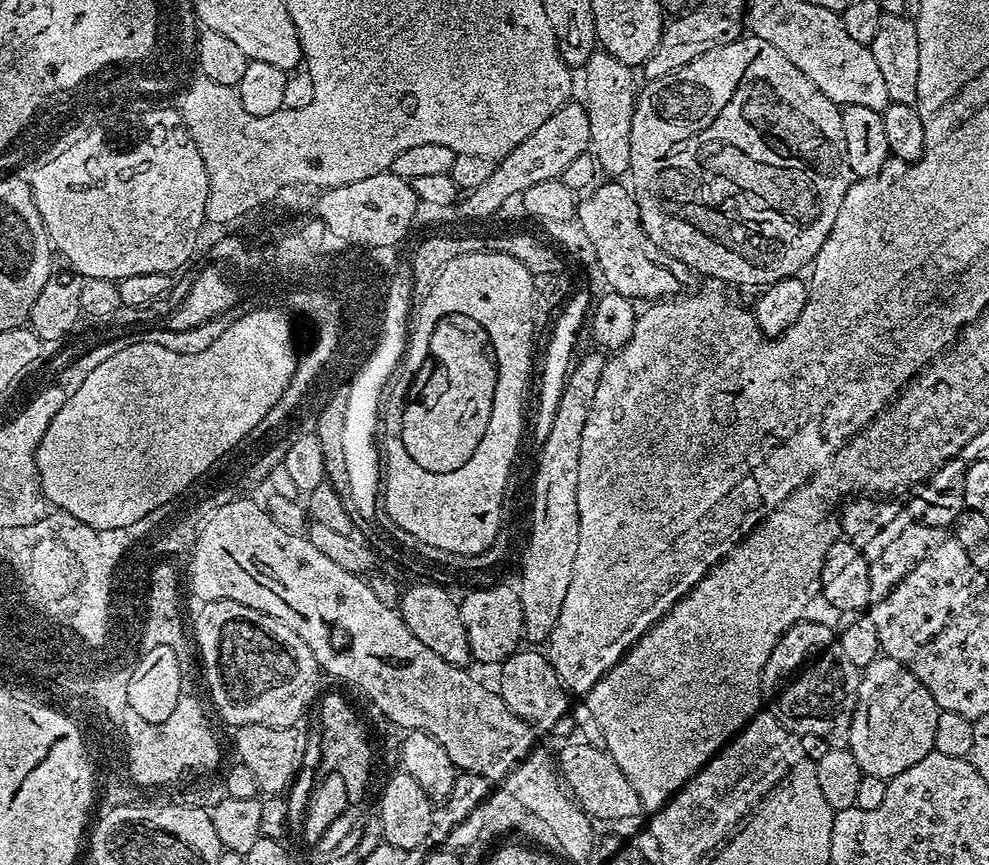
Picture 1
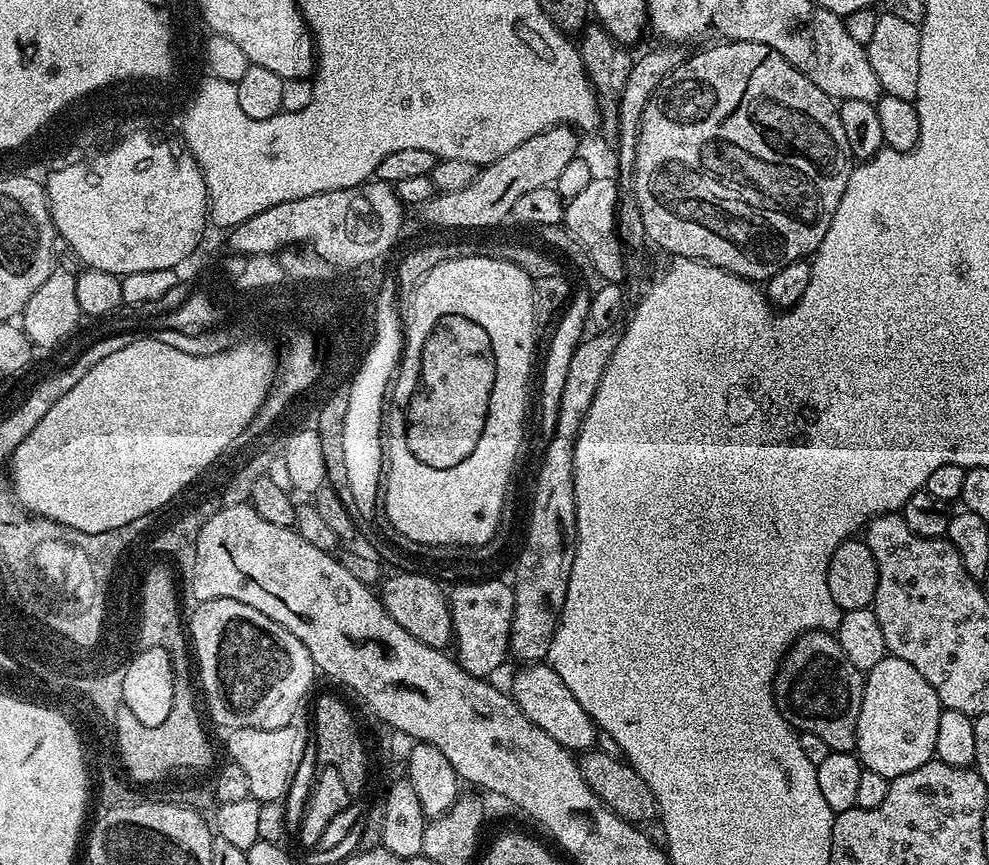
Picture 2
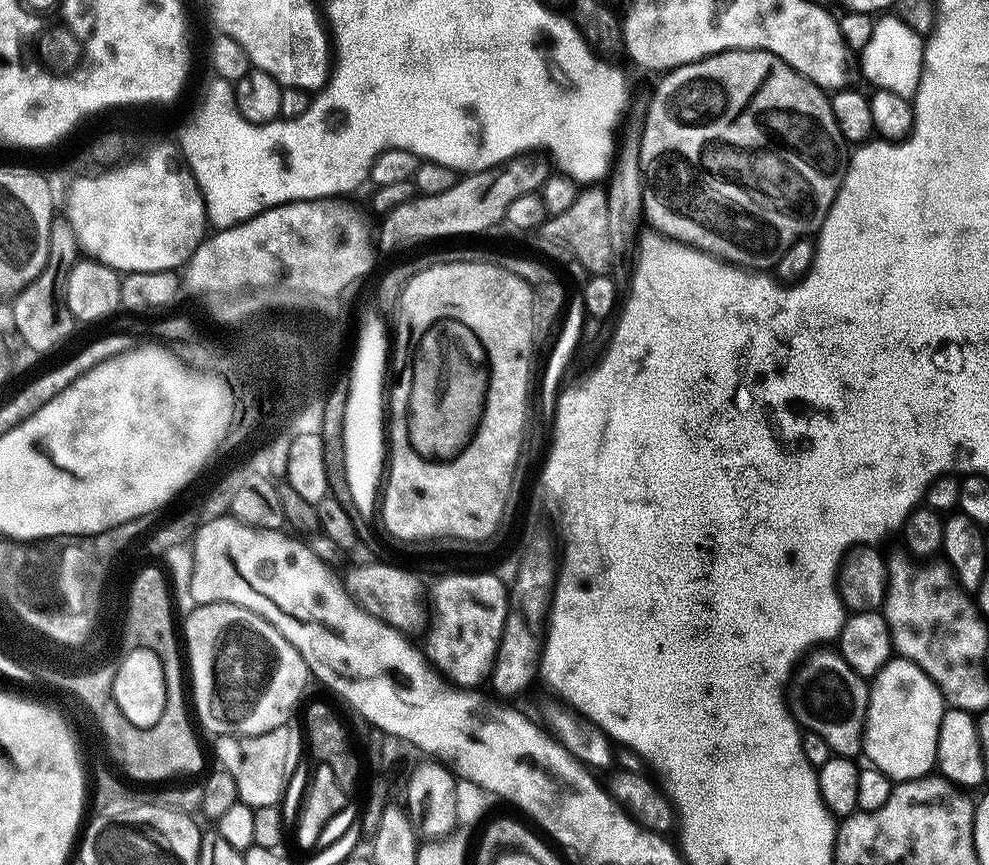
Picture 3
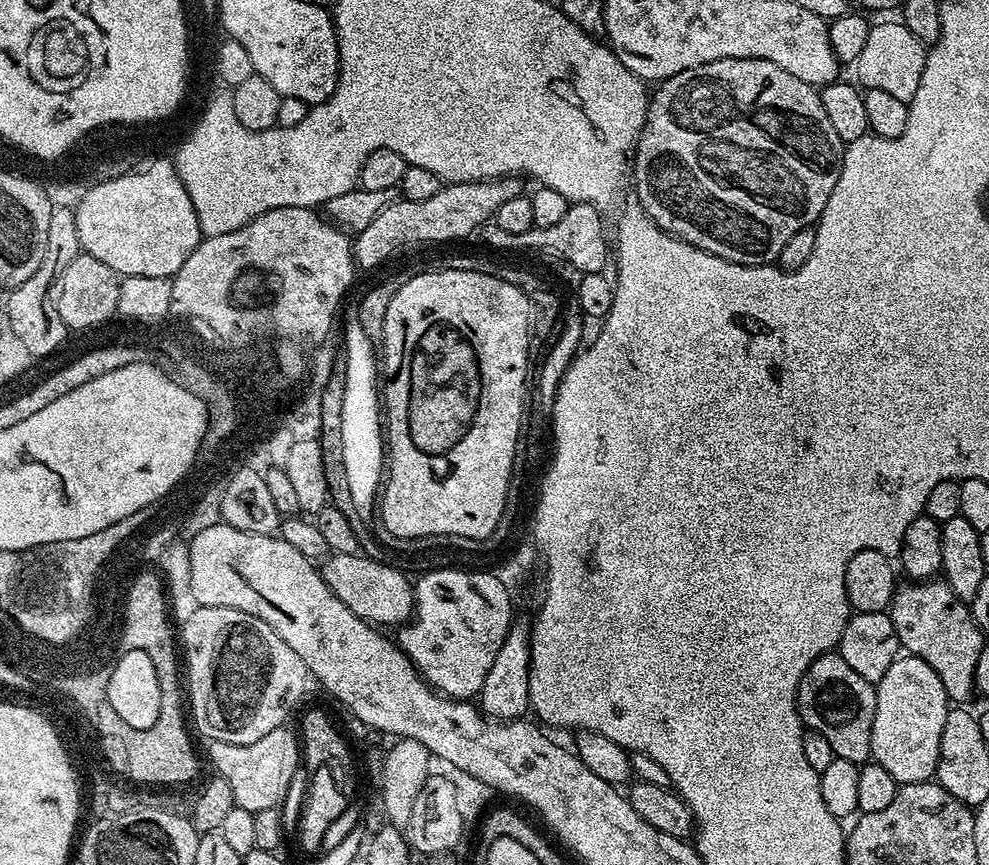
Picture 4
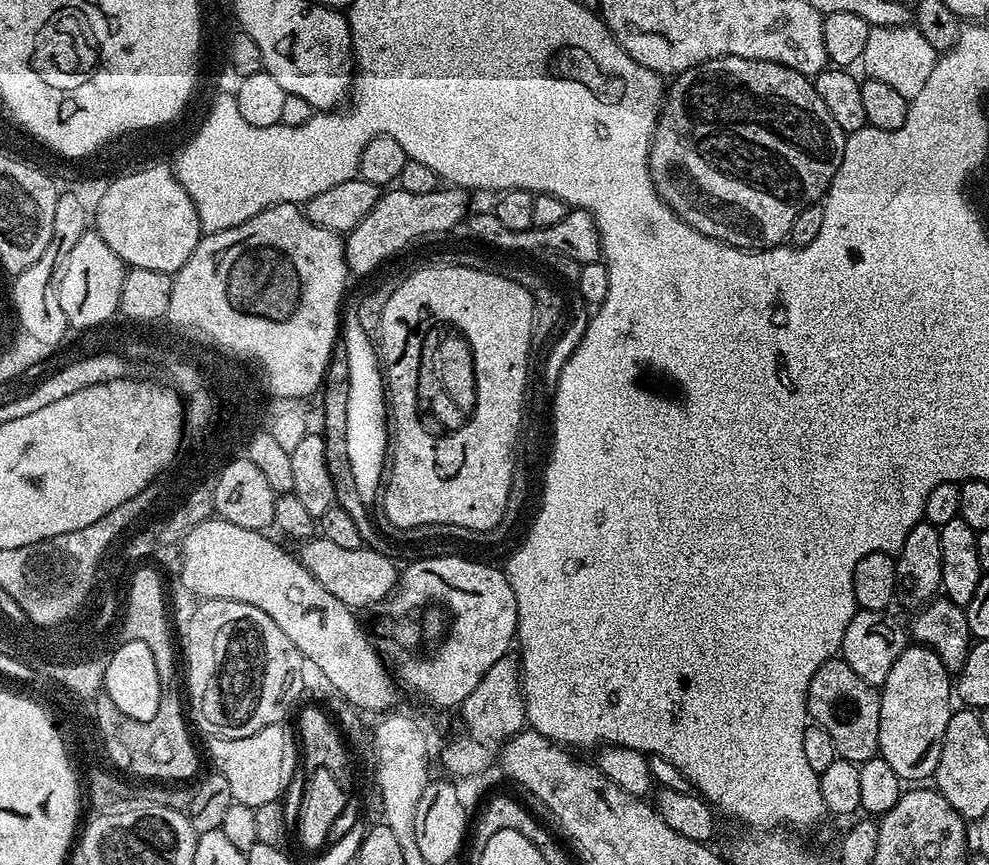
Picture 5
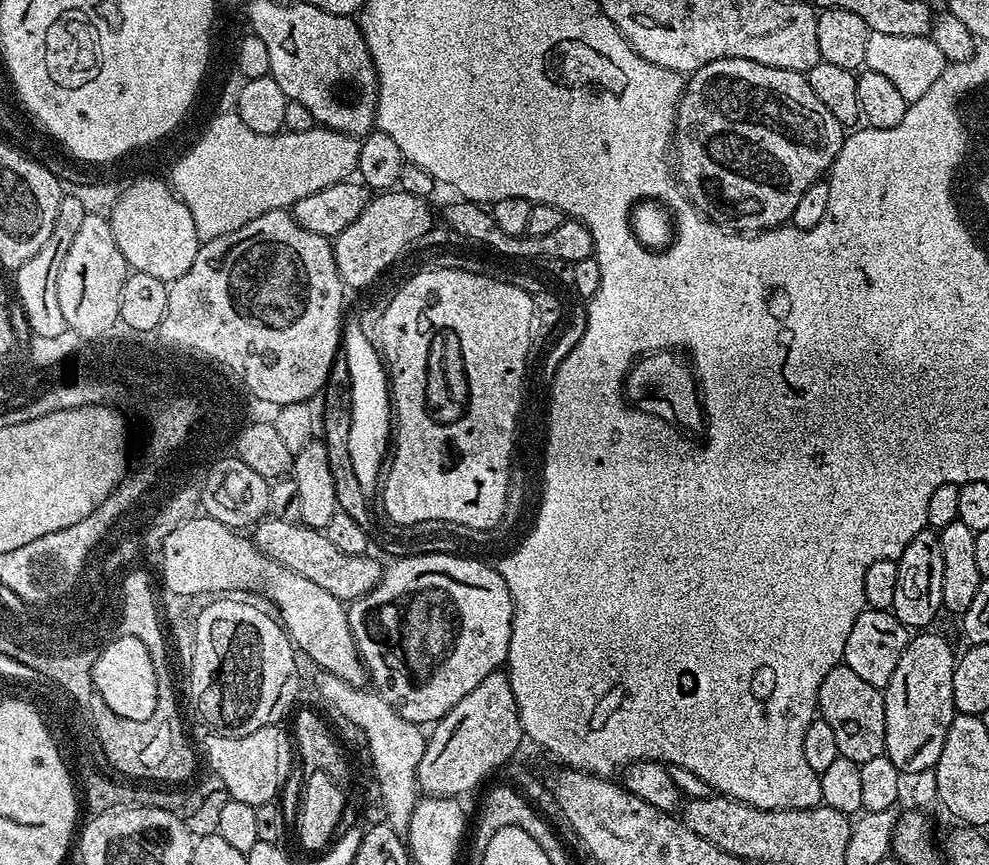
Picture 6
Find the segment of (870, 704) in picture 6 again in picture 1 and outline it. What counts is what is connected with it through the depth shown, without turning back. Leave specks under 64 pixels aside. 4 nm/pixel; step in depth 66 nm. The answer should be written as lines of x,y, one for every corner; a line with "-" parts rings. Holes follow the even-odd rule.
803,620
778,638
770,658
766,658
760,694
768,711
787,732
799,737
818,734
829,748
846,748
860,674
861,669
849,662
838,646
835,628

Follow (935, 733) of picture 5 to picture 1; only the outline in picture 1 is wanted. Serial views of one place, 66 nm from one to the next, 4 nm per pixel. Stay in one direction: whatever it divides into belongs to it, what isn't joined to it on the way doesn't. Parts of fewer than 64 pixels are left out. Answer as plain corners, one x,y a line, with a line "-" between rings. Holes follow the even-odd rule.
881,654
861,671
848,748
866,776
890,781
934,751
934,730
940,712
934,698
930,698
930,690
902,662

